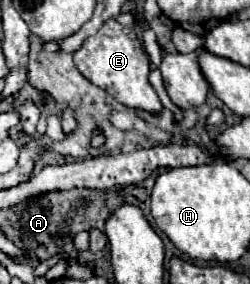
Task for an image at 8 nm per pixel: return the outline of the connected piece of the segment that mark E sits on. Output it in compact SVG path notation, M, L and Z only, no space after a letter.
M109 19L95 35L91 35L91 39L87 39L87 43L83 43L79 51L75 51L73 61L85 79L105 89L121 105L141 109L149 115L161 115L163 105L153 85L149 83L149 57L143 49L143 43L137 33L123 27L115 19Z

